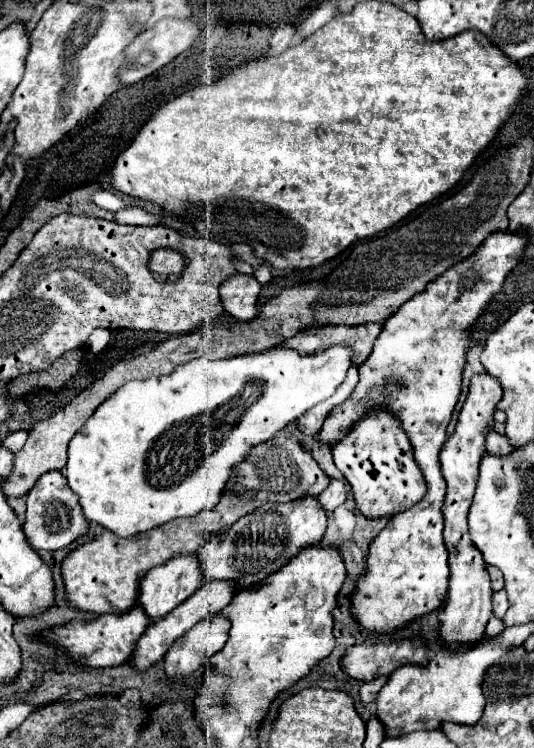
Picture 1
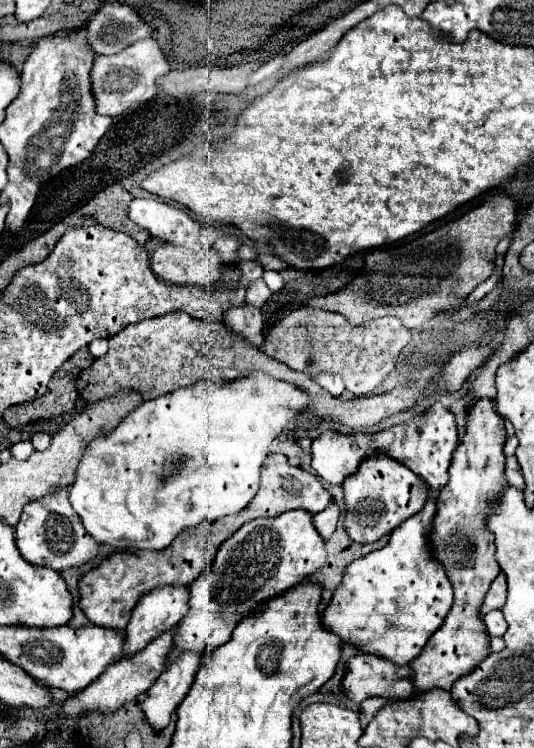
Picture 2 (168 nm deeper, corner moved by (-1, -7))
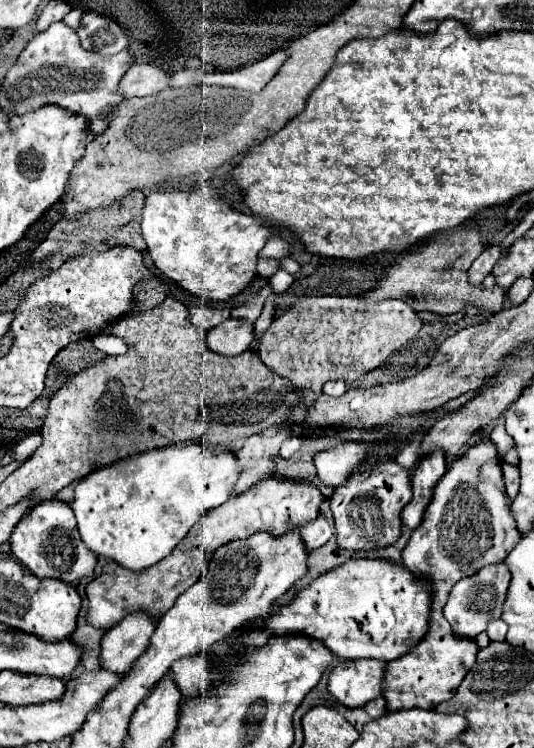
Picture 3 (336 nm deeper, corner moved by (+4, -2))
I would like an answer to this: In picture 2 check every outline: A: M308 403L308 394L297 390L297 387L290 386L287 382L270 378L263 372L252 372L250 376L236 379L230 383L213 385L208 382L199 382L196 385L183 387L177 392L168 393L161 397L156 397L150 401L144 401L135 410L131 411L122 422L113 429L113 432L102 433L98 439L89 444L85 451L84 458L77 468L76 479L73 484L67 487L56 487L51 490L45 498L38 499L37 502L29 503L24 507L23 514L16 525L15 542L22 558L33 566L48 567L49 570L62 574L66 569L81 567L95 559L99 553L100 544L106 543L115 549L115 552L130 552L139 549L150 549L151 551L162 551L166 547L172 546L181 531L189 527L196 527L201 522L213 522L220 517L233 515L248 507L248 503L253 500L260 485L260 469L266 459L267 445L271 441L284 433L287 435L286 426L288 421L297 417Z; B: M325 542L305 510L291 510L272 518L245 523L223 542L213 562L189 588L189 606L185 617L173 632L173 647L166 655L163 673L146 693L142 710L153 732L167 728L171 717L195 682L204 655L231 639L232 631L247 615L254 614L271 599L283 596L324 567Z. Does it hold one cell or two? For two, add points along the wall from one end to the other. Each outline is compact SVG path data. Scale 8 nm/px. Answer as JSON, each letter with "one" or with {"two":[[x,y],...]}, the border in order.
{"A":{"two":[[70,486],[68,489],[70,505],[80,519],[82,526],[99,544]]},"B":{"two":[[202,656],[197,652],[185,650],[166,664]]}}

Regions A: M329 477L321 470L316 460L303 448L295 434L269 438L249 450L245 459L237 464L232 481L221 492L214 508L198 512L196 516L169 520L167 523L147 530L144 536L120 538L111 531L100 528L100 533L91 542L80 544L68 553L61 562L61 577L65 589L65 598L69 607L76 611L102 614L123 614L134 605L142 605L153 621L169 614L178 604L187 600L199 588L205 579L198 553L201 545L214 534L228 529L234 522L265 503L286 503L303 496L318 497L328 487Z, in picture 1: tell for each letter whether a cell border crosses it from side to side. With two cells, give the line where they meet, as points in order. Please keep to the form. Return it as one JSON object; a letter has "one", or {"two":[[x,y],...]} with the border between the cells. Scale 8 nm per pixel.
{"A":{"two":[[197,553],[178,553],[152,567],[139,582],[138,594],[136,596],[138,603]]}}

